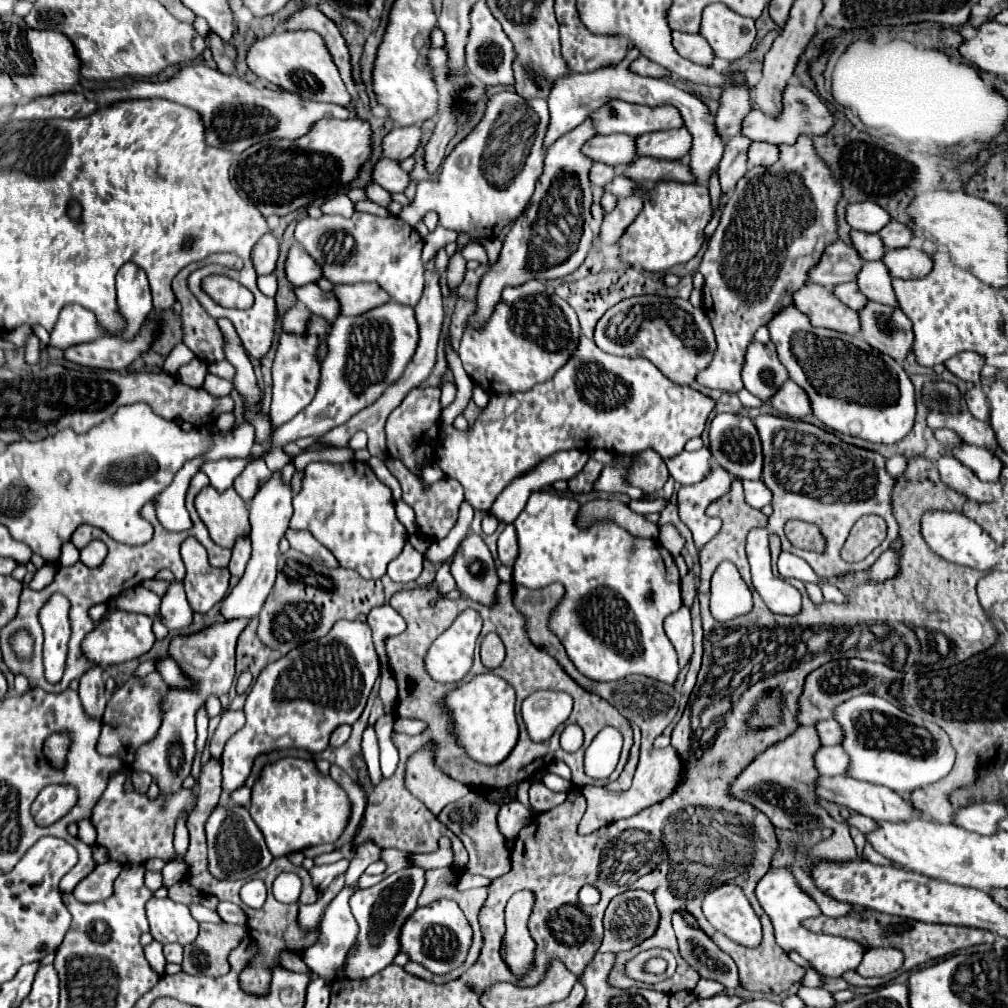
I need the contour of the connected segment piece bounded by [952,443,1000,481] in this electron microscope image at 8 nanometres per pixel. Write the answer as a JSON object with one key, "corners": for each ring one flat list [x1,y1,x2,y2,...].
{"corners":[[964,443,964,447,952,451,966,467,970,467,982,481,996,481,1000,477,1000,459,994,457,990,451]]}

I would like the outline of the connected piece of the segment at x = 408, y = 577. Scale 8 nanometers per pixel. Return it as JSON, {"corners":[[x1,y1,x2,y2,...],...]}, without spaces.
{"corners":[[406,543,404,551,388,565,388,575,394,583,410,583,416,581,422,573,424,555,418,553,410,543]]}

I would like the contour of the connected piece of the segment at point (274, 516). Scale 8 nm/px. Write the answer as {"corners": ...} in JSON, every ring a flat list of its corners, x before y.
{"corners":[[276,471,272,475,272,479,262,485,262,489,256,493,256,497,250,503,250,525,252,525,252,533,250,533,250,543,252,543,252,557,250,563,246,567,246,573,242,575,242,579,238,581,238,585,232,589,232,593,222,601,220,607,220,615,226,621,232,619,252,619,260,613,272,585,276,579,276,561,278,561,278,545,280,539,284,537,286,529,288,529,288,521,292,517,292,489,290,485,284,485,280,481,280,473]]}

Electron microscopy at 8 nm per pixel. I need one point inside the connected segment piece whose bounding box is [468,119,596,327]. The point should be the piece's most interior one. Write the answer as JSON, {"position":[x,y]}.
{"position":[550,239]}

